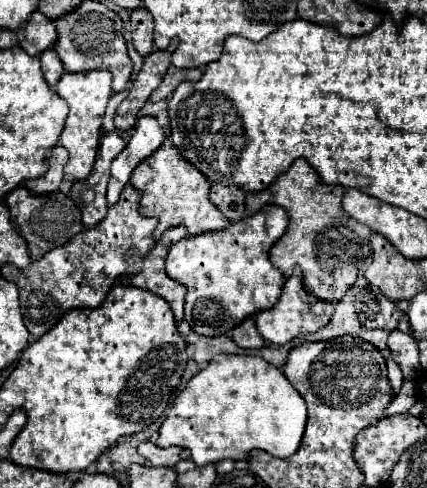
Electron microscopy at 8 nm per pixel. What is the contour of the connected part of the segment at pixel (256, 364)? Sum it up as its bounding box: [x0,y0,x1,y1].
[156,354,306,466]

